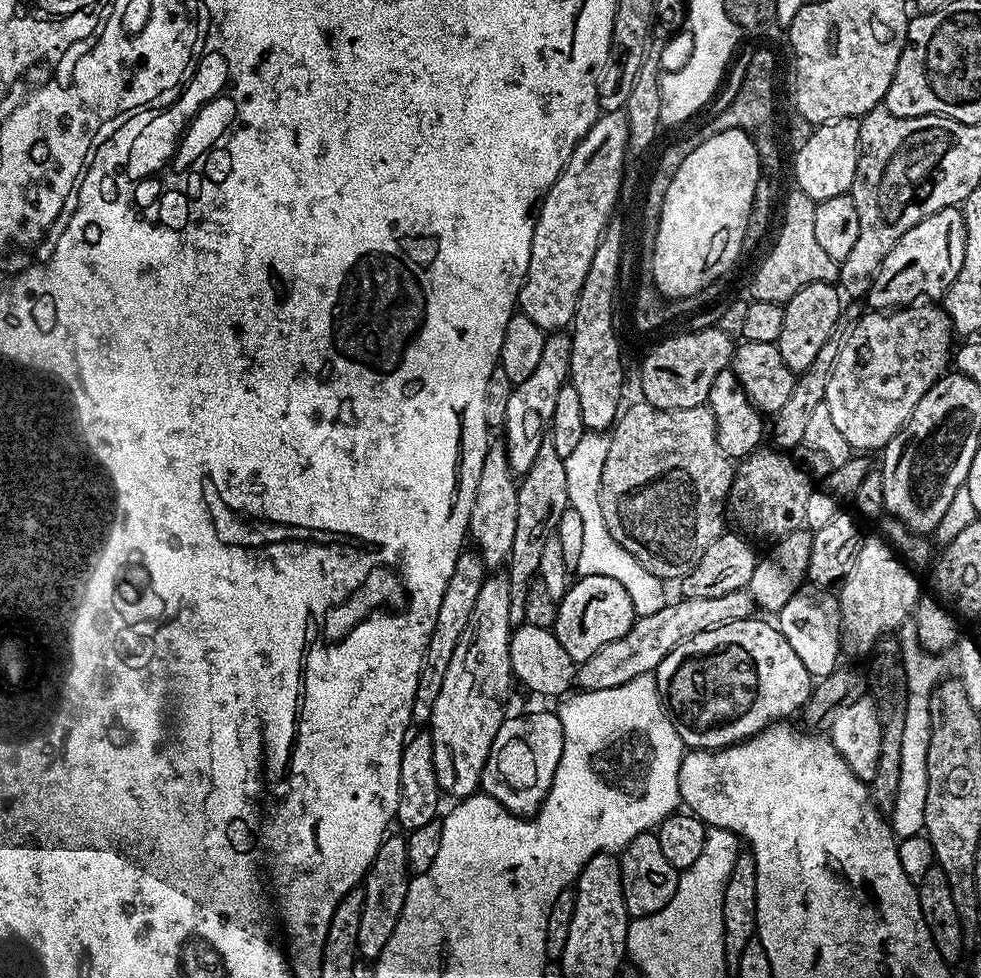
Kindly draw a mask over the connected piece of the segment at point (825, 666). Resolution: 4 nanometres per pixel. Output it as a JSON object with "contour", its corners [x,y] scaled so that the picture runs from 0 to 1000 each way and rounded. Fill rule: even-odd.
{"contour":[[[817,603],[810,605],[797,620],[793,628],[793,641],[795,647],[805,656],[809,669],[818,673],[818,681],[830,692],[842,692],[854,682],[858,664],[856,662],[856,615],[851,608],[847,609],[844,603]]]}

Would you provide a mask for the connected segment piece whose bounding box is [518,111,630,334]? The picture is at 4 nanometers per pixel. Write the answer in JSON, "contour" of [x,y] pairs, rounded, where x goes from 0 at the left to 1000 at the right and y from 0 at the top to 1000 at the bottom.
{"contour":[[[635,113],[618,115],[609,119],[606,129],[601,129],[599,136],[589,145],[577,170],[572,174],[571,181],[565,185],[548,210],[542,231],[538,279],[530,294],[528,315],[536,325],[540,325],[540,329],[544,329],[544,333],[555,336],[556,340],[578,336],[583,330],[593,288],[597,288],[597,276],[601,276],[606,256],[610,256],[610,247],[627,218],[624,216],[627,215],[628,203],[632,200],[632,187],[636,184],[636,163],[639,160],[642,160],[640,123]]]}

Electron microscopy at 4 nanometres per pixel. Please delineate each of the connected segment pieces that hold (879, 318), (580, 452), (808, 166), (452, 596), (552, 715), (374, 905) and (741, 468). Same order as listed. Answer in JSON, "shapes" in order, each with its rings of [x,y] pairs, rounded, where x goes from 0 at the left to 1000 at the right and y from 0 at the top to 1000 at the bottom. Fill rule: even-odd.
{"shapes":[[[[950,309],[882,320],[869,340],[859,345],[839,413],[846,415],[850,436],[869,459],[899,460],[932,423],[940,403],[963,383],[972,360],[972,336],[961,314]]],[[[596,441],[593,452],[589,452],[589,457],[575,470],[579,513],[582,519],[589,521],[594,539],[593,563],[586,584],[591,589],[614,587],[614,591],[626,591],[626,595],[630,595],[638,602],[638,607],[642,607],[642,616],[646,616],[649,631],[654,631],[675,624],[675,620],[679,617],[679,609],[677,609],[679,597],[667,587],[663,587],[663,583],[659,583],[659,579],[654,579],[654,575],[650,575],[650,571],[646,571],[642,562],[630,558],[622,542],[618,542],[618,530],[614,530],[612,516],[612,498],[614,497],[614,476],[618,476],[619,459],[620,446],[617,443]]],[[[858,121],[832,129],[822,149],[809,156],[809,163],[811,163],[810,191],[833,207],[867,197],[876,161],[876,122]]],[[[484,562],[470,564],[467,575],[463,575],[463,587],[459,587],[459,595],[455,595],[455,603],[451,607],[451,620],[446,620],[446,632],[442,636],[442,644],[434,661],[432,680],[426,689],[426,706],[422,706],[422,722],[420,723],[419,739],[421,741],[432,742],[440,735],[442,718],[446,718],[451,697],[455,697],[455,681],[459,681],[459,673],[463,673],[467,652],[471,652],[471,644],[475,644],[475,636],[479,636],[483,615],[487,612],[494,592],[495,582],[488,564]]],[[[566,727],[519,731],[504,751],[504,763],[491,787],[489,806],[492,813],[517,826],[523,834],[545,835],[565,800],[565,787],[573,775],[573,738]]],[[[392,854],[387,863],[381,881],[369,901],[371,909],[371,925],[369,926],[369,943],[365,943],[364,974],[372,983],[381,984],[393,971],[393,963],[398,963],[398,955],[402,955],[402,947],[406,947],[406,939],[410,935],[410,926],[414,922],[418,893],[414,881],[415,858],[411,854]]],[[[819,456],[810,460],[779,461],[772,460],[766,466],[760,466],[753,471],[746,488],[746,500],[742,506],[740,519],[745,531],[746,528],[750,531],[749,539],[759,549],[772,548],[775,552],[790,554],[796,552],[801,546],[812,543],[820,536],[822,513],[826,510],[828,500],[848,482],[849,476],[846,472],[842,472],[842,468],[838,468],[838,464]]]]}

